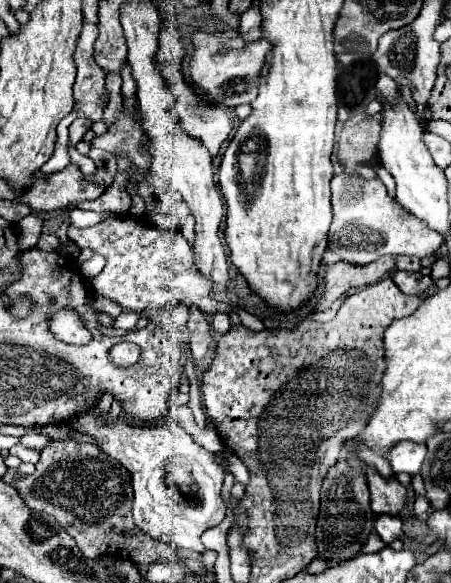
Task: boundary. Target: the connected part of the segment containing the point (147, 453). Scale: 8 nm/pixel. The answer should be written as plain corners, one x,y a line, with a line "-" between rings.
92,409
78,413
70,425
80,425
102,451
120,461
132,473
134,489
134,521
154,539
172,539
178,547
204,553
206,547
200,535
216,527
226,517
226,503
222,501
222,467
214,461
214,455
198,445
180,425
176,417
168,417
162,427
132,427
124,417
118,417
110,425
102,425
104,415
94,417

